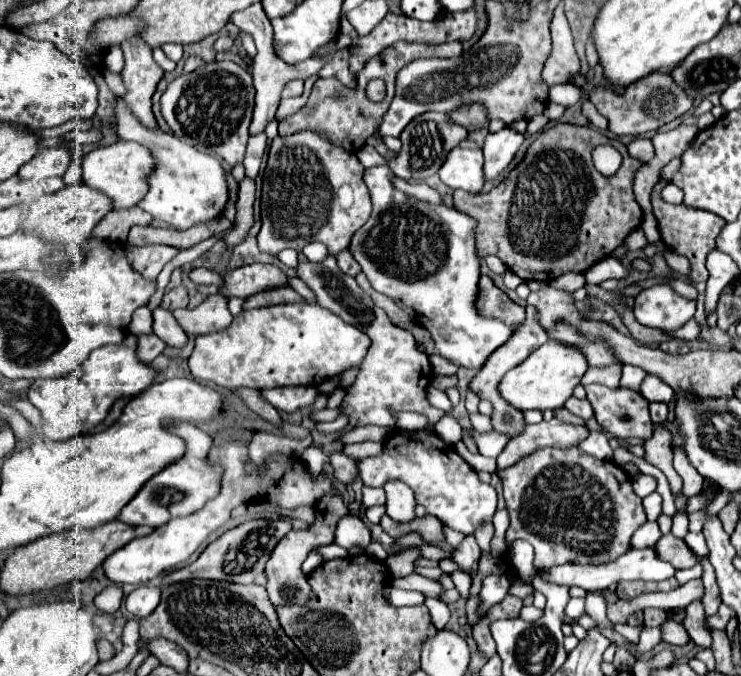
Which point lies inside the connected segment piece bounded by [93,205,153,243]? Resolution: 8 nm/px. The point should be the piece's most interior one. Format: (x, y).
(116, 224)

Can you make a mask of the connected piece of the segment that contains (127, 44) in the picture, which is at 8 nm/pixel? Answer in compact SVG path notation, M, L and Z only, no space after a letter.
M141 37L123 41L121 49L125 55L125 69L121 71L121 75L127 87L123 99L145 127L155 129L157 121L151 111L151 97L163 77L163 69L155 63L153 49Z

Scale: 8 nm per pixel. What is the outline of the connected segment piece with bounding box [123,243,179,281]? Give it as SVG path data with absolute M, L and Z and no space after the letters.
M123 243L127 247L127 259L131 259L131 265L135 271L147 275L151 281L157 279L163 265L169 263L179 251L167 245L145 245L145 247L133 247L129 243Z

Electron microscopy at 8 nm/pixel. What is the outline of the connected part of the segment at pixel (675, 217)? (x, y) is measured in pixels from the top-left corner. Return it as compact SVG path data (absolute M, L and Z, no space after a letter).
M657 183L651 195L651 203L653 203L653 213L659 221L659 231L661 231L661 239L663 243L667 243L675 253L685 255L691 263L691 273L689 279L691 283L699 283L699 281L707 281L707 269L705 269L705 259L707 255L715 249L715 239L719 235L719 231L723 229L723 219L715 213L703 211L703 209L691 209L687 205L671 205L665 203L661 199L661 189L665 187L665 183Z

